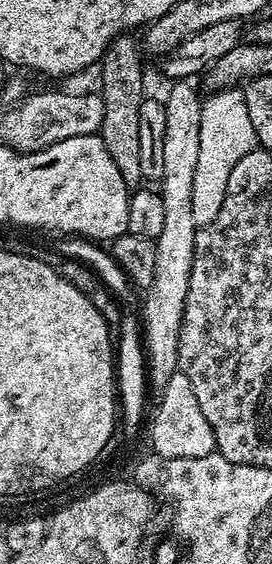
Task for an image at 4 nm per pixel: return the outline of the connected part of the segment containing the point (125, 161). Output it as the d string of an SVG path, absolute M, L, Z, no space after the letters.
M128 32L118 34L101 59L101 67L103 66L101 97L105 116L101 120L98 135L105 144L109 157L113 159L113 164L117 164L117 172L121 172L121 180L125 180L128 188L138 187L144 181L141 172L141 104L145 97L142 57L144 58L140 39L134 33Z

